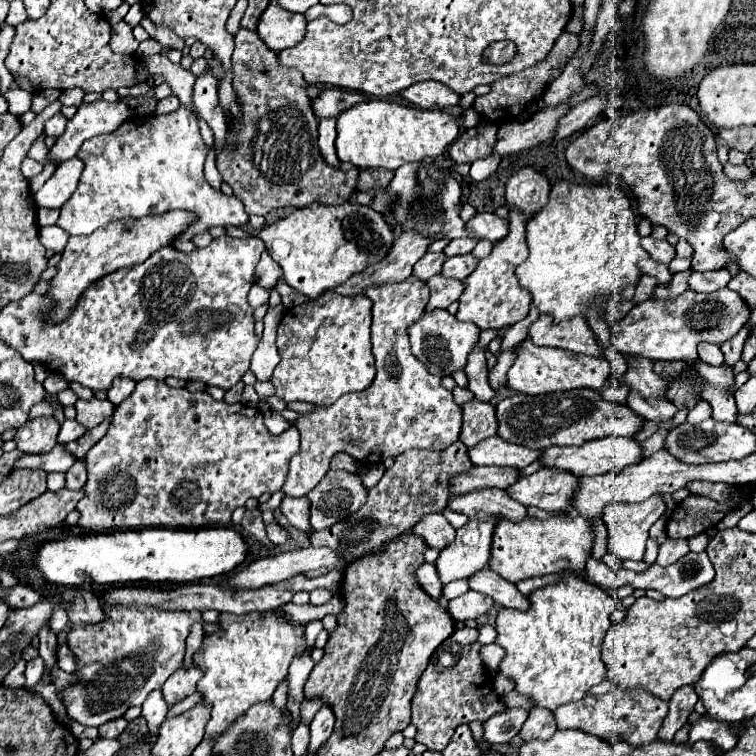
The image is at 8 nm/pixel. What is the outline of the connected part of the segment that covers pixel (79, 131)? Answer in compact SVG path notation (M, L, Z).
M100 99L94 103L82 103L76 115L68 121L66 131L60 135L60 139L56 139L54 147L50 147L48 161L56 163L74 159L84 141L116 131L130 117L130 111L130 105L124 101L108 103Z

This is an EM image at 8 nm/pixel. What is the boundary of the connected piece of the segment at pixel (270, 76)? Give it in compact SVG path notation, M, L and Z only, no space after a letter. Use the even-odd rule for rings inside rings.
M240 27L232 55L234 89L244 111L238 149L234 153L222 151L216 167L222 179L232 187L234 195L244 203L248 215L266 215L274 207L304 207L314 203L340 205L352 199L358 169L344 173L324 165L316 145L318 119L310 109L306 95L306 81L298 69L288 69L278 61L278 55L266 47L256 31Z

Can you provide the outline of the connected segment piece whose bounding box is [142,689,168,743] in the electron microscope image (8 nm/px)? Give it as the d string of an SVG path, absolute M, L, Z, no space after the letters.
M160 689L150 691L148 697L146 697L146 701L144 701L144 705L142 705L142 715L144 715L144 719L148 721L148 731L150 731L150 735L152 735L152 743L156 741L158 727L160 727L160 723L164 721L166 713L168 713L168 703L166 703L162 691L160 691Z

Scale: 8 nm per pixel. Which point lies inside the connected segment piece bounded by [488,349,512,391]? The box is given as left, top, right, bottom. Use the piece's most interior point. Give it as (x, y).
(497, 377)

